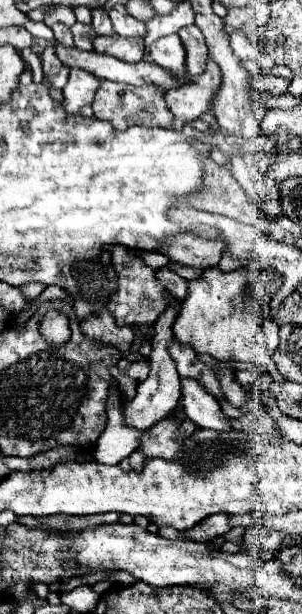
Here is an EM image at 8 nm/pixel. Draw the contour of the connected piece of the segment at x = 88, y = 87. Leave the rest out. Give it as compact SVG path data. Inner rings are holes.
M70 71L66 89L64 89L64 109L68 113L78 113L80 107L92 105L94 93L100 87L100 79L88 71Z

